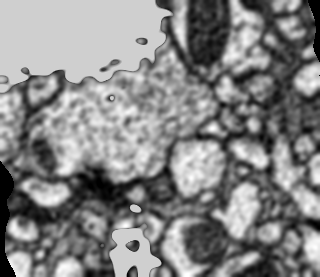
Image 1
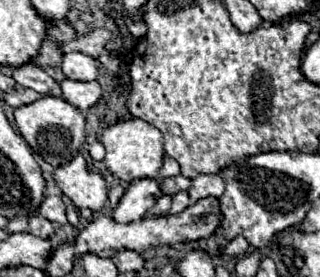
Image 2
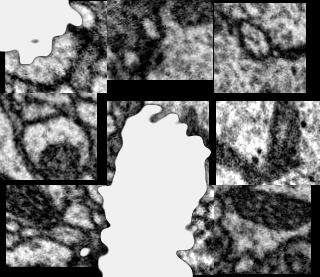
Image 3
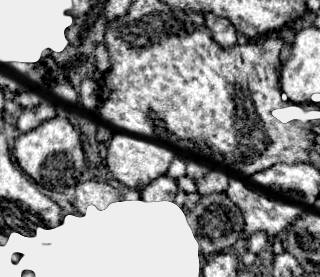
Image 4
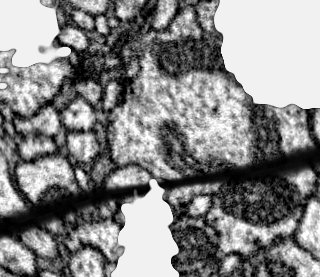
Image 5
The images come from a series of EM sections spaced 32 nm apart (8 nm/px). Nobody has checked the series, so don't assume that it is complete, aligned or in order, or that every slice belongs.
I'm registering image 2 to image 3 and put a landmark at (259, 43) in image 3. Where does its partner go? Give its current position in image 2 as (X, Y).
(248, 14)

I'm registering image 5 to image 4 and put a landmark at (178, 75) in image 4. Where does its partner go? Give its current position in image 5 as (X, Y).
(202, 104)

